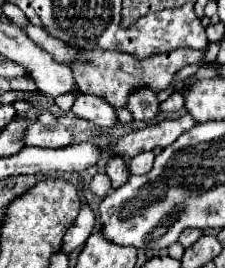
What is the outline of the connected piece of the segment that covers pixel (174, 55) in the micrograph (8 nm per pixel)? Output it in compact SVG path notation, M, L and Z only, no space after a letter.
M78 49L78 59L72 63L72 71L76 77L76 83L80 87L80 93L84 95L96 95L108 101L112 107L120 109L126 107L126 99L130 93L138 91L138 87L150 87L150 91L160 93L170 87L174 75L190 65L202 59L204 51L192 51L192 49L174 49L166 53L152 55L150 59L134 59L130 53L120 53L120 51L84 51Z

